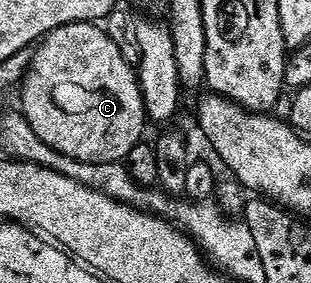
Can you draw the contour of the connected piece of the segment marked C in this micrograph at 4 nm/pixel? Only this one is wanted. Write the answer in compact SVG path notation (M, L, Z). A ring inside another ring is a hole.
M72 22L66 26L55 28L50 34L46 34L32 53L33 62L30 64L29 70L26 71L24 79L19 86L19 91L21 91L19 110L24 114L27 123L34 129L39 140L44 142L44 144L50 145L51 148L62 153L63 156L73 157L75 161L85 161L87 164L124 163L125 157L131 152L131 148L138 146L146 137L145 126L147 127L147 119L145 117L141 86L137 82L137 71L124 60L123 53L116 46L115 41L111 40L107 30L92 22Z

